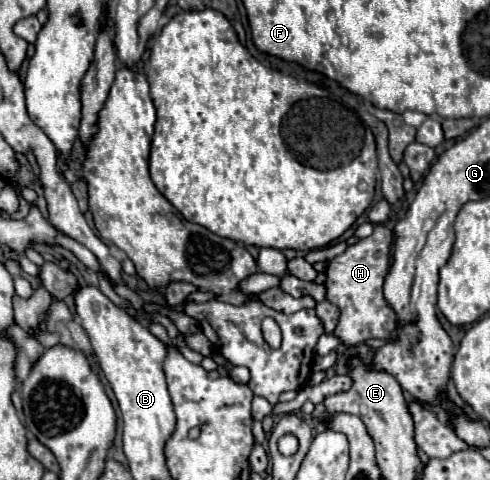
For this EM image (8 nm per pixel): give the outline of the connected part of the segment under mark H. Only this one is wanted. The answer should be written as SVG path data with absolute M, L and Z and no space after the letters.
M374 225L374 233L350 245L342 255L334 257L326 269L328 301L340 307L340 321L334 333L346 345L356 345L368 339L386 339L396 329L396 313L384 299L384 277L388 273L392 233L384 225Z

